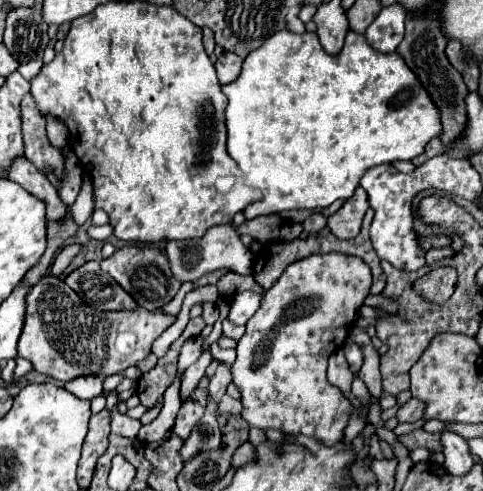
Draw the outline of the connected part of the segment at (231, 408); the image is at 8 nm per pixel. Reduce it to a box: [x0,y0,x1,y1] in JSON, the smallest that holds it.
[219,394,241,416]

